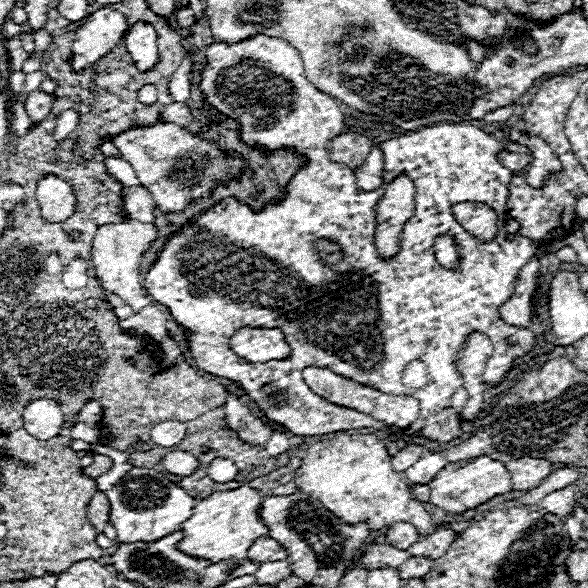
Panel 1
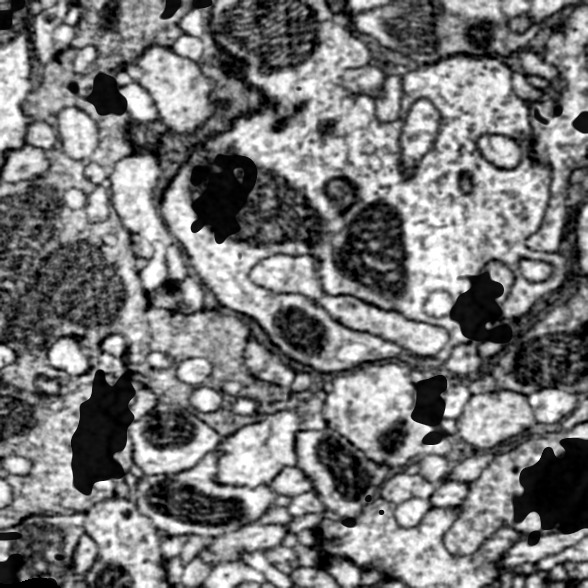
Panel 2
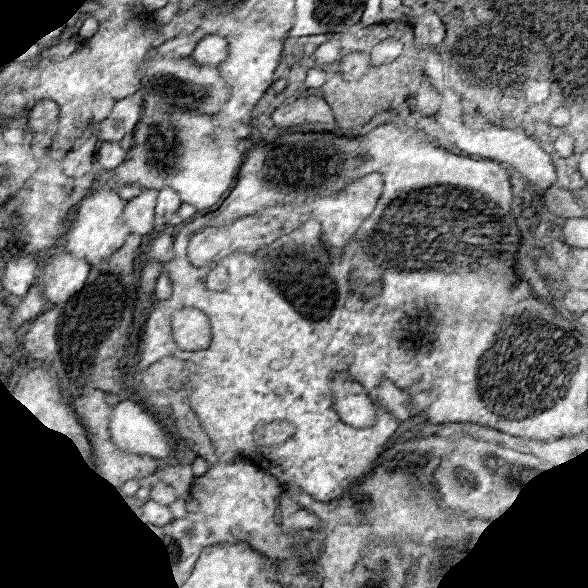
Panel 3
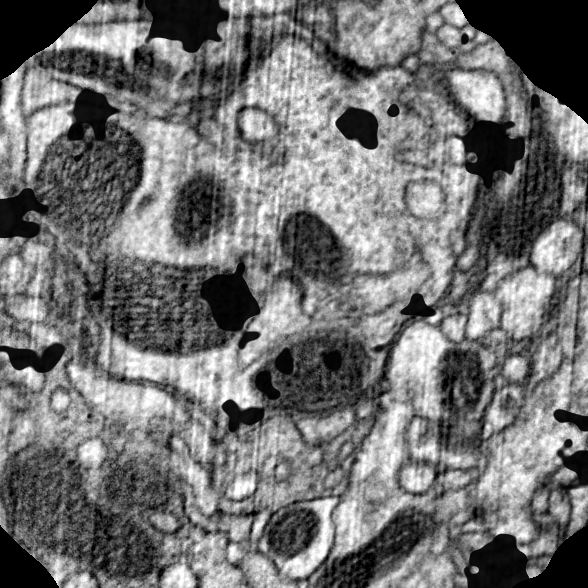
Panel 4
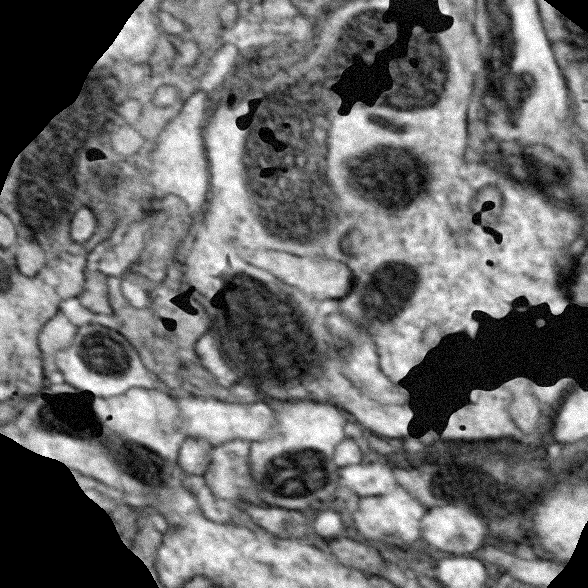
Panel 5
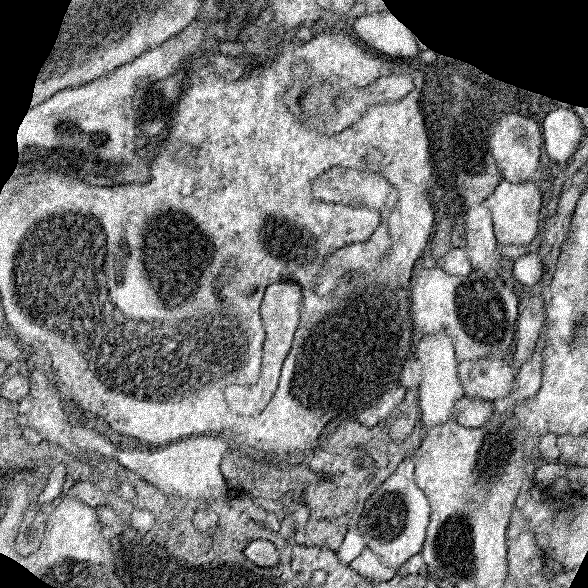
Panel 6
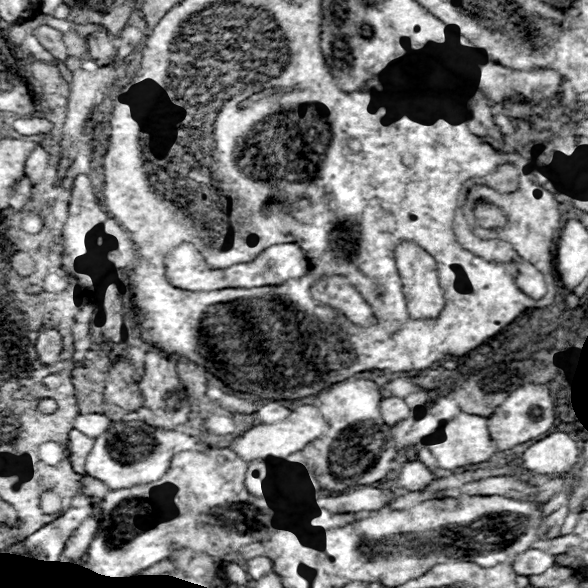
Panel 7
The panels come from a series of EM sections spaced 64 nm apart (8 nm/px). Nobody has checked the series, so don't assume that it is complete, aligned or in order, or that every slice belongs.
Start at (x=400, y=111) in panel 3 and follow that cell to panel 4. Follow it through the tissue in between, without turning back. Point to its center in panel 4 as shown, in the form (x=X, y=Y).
(x=231, y=441)

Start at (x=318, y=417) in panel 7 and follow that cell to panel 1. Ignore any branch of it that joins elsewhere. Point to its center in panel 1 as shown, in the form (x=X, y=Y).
(x=225, y=527)

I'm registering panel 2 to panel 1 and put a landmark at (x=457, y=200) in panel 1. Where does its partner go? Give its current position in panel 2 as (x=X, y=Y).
(x=478, y=131)

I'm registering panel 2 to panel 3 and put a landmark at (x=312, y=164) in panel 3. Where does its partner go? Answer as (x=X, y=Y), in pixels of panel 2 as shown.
(x=292, y=327)

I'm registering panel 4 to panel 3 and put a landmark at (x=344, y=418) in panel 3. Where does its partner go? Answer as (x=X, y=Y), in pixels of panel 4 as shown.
(x=270, y=117)

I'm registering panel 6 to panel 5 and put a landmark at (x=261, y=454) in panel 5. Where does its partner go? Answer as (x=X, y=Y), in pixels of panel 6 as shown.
(x=466, y=347)

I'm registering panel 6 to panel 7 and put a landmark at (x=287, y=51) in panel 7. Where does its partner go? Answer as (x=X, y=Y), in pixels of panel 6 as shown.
(x=87, y=218)

